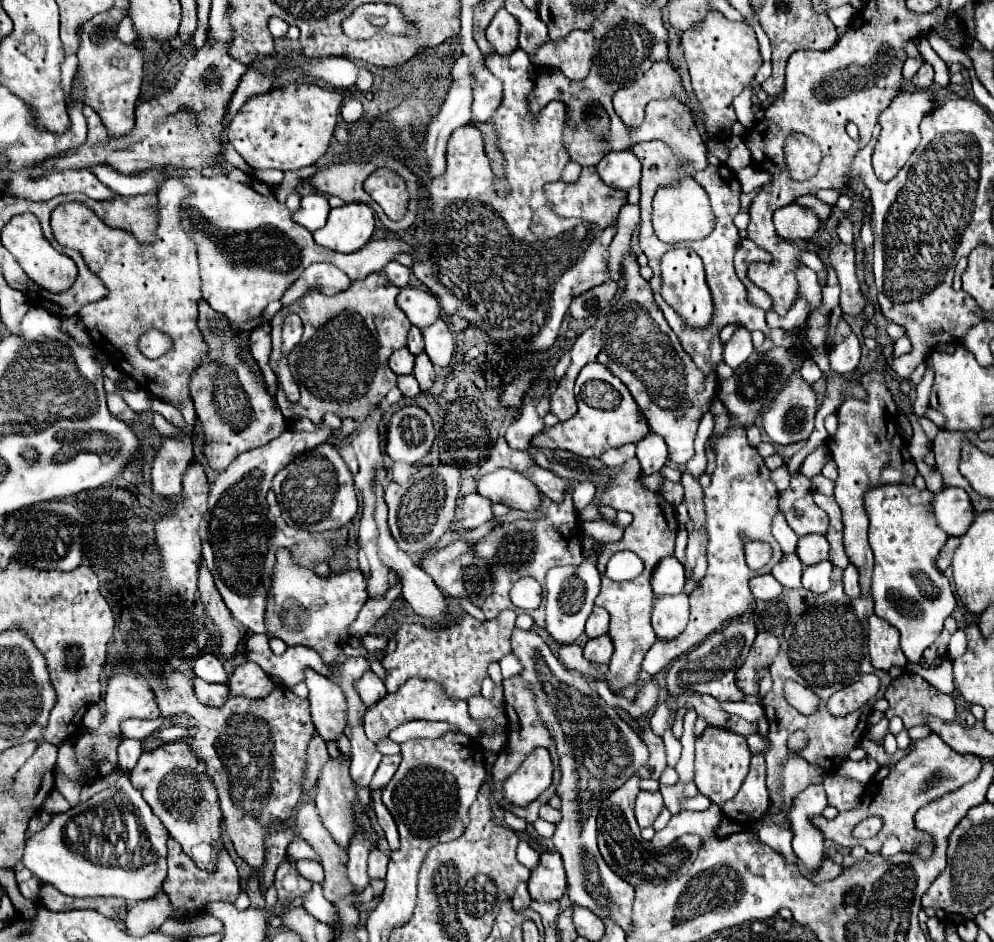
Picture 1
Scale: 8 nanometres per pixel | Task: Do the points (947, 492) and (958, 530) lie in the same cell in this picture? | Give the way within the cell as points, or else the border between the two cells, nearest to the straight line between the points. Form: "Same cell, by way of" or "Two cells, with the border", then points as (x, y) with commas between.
Same cell, by way of (948, 513)

